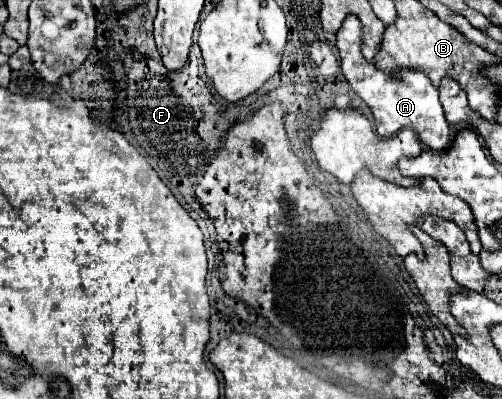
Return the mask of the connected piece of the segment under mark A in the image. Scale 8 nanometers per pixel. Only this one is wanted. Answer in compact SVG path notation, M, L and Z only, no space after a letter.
M347 16L337 32L337 50L341 56L341 70L351 88L371 108L377 124L377 132L385 138L409 128L435 152L443 152L451 146L451 126L445 120L443 106L439 102L439 90L427 80L423 72L399 72L397 76L385 76L375 64L369 64L361 54L361 22L357 16Z

